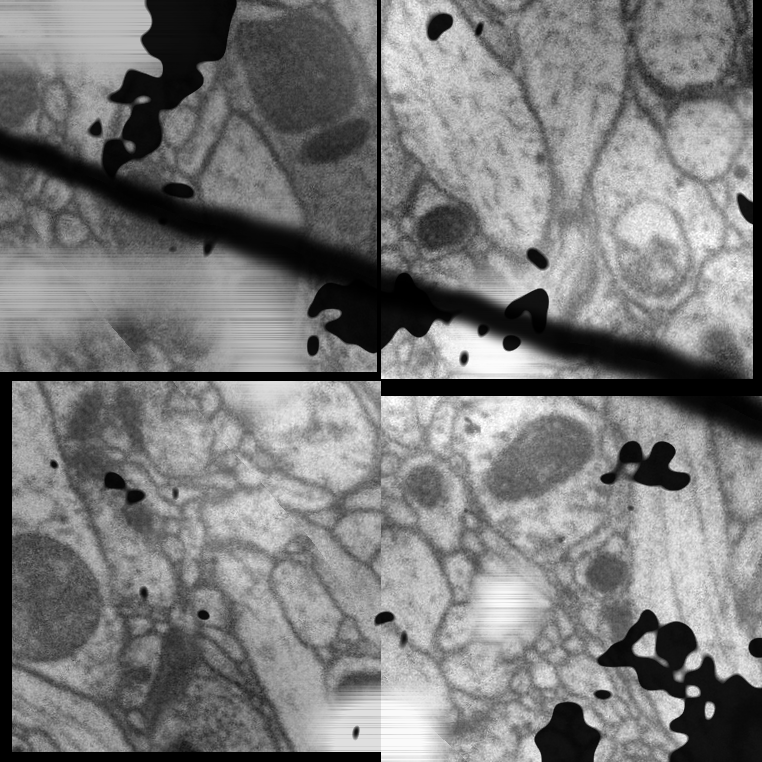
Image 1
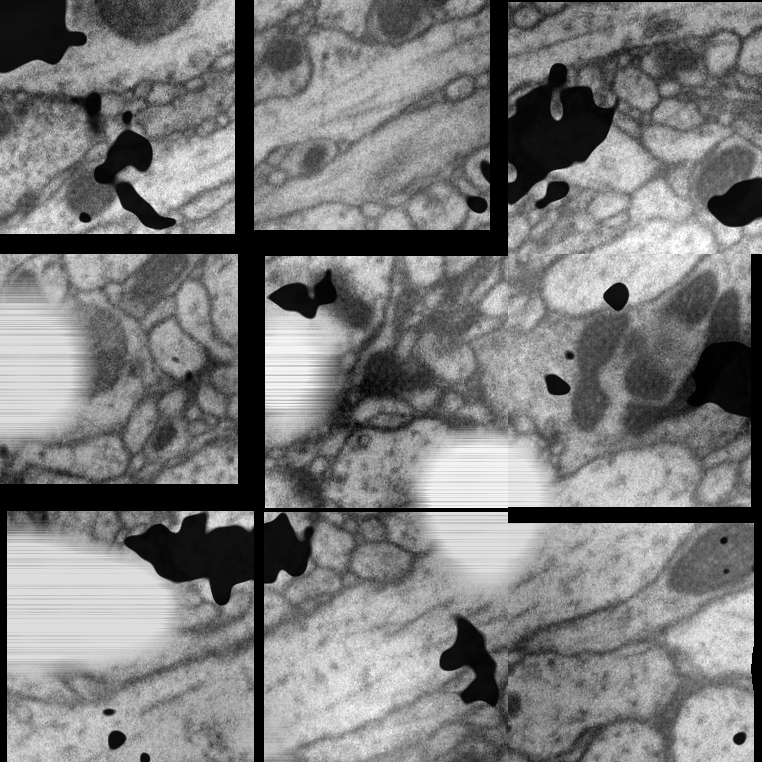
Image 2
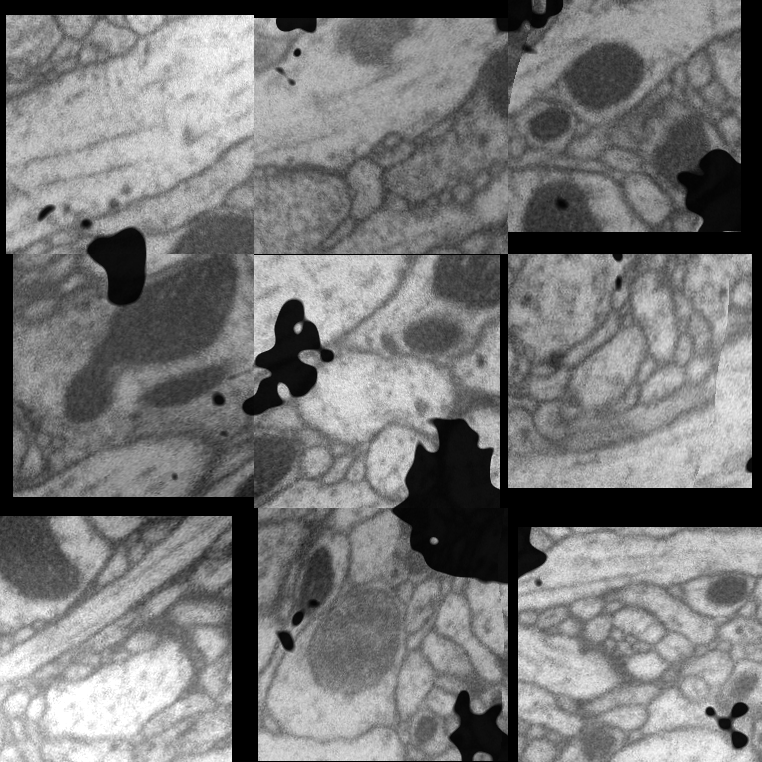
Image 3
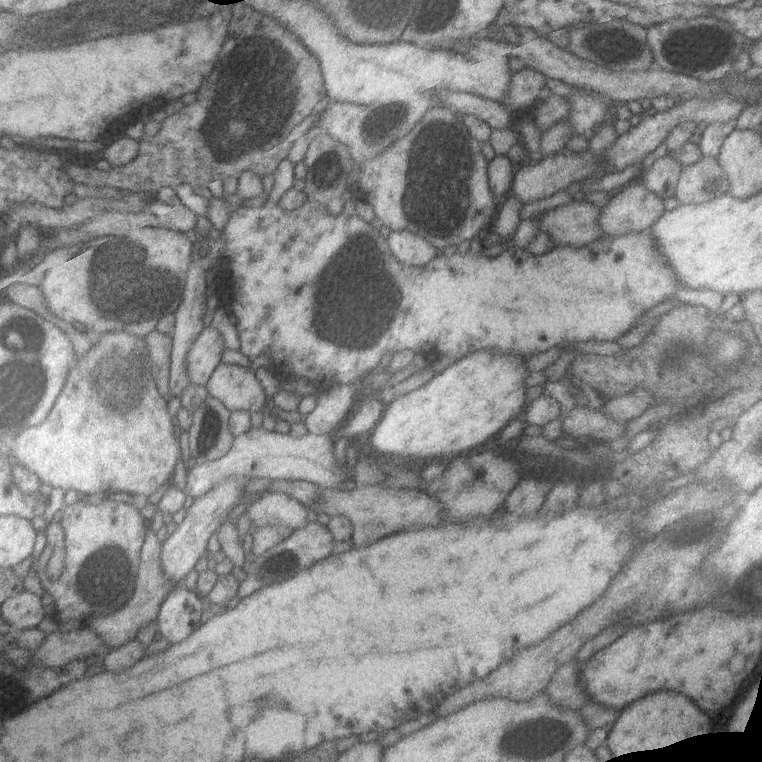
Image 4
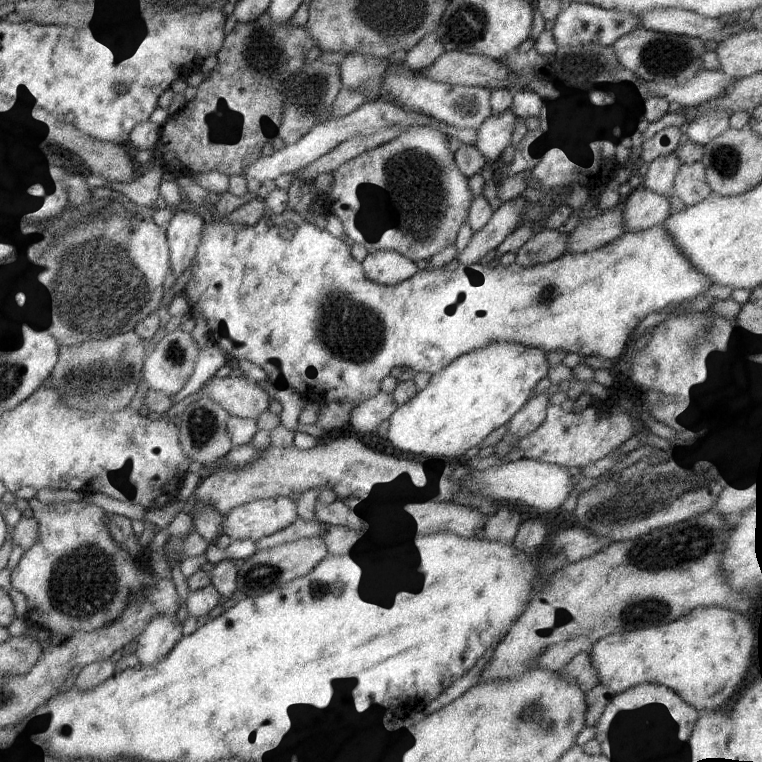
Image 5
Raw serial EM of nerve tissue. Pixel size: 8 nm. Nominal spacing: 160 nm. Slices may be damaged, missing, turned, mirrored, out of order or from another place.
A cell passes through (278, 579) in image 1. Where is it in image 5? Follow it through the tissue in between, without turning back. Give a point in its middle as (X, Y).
(103, 279)

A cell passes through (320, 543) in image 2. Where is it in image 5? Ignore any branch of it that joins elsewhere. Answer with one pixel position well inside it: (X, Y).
(257, 519)

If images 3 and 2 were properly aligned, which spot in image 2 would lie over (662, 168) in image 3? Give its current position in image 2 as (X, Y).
(405, 206)

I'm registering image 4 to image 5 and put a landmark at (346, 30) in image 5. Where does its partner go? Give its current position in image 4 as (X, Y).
(334, 35)

